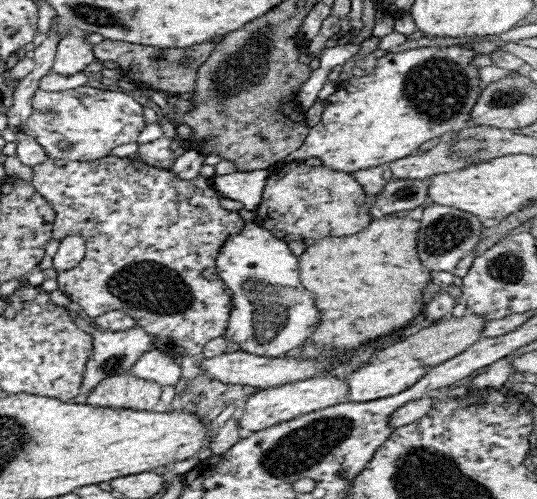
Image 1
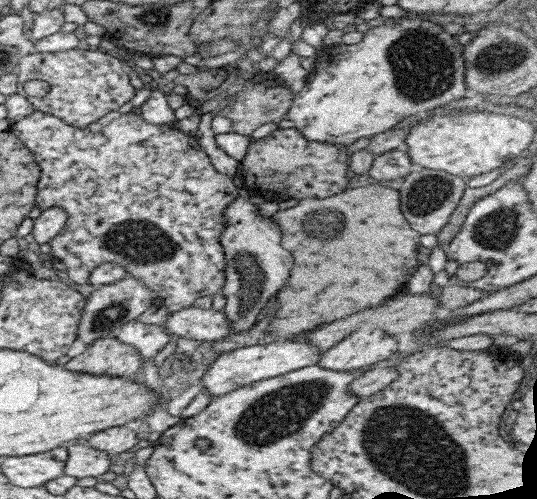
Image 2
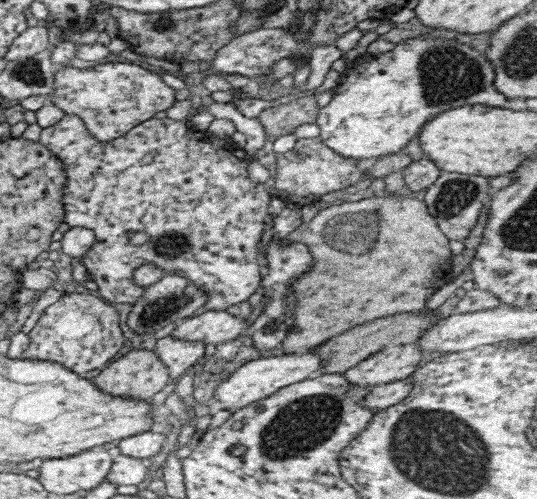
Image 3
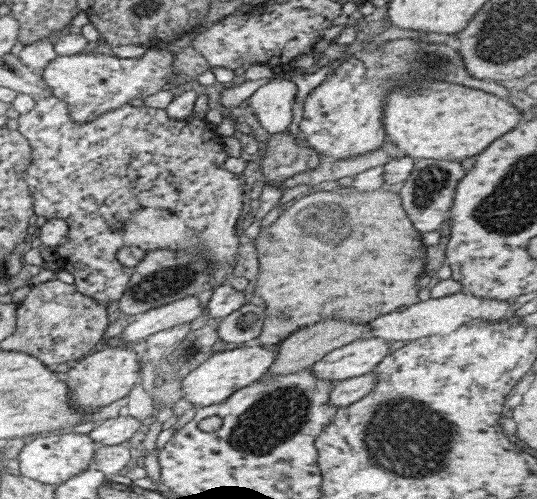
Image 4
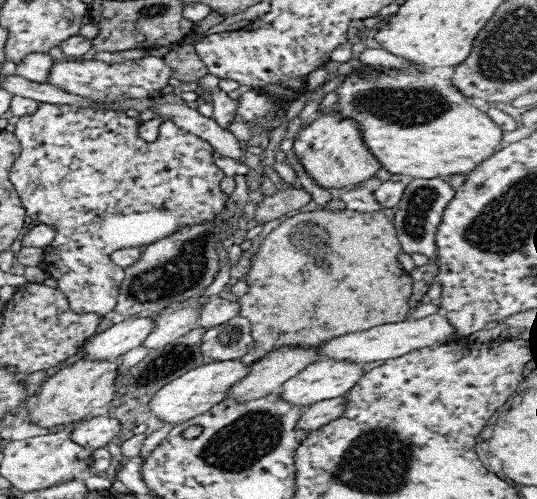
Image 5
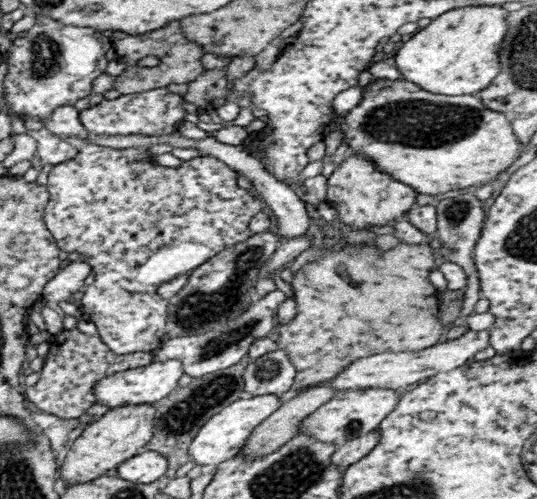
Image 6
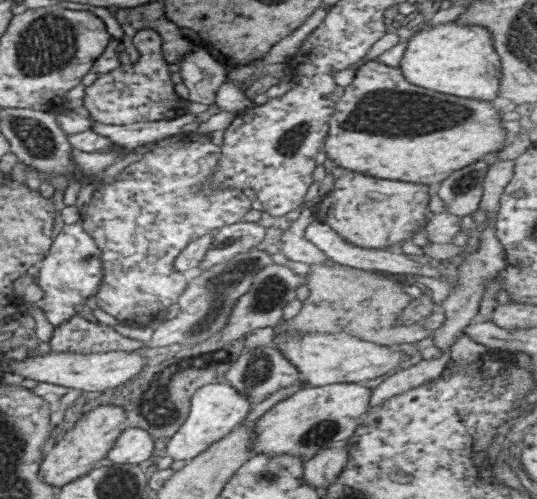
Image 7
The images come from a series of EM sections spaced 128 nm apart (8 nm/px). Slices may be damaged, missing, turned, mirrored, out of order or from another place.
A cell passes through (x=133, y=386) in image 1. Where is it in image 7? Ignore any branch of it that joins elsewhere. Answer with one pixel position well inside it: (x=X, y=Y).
(x=87, y=442)

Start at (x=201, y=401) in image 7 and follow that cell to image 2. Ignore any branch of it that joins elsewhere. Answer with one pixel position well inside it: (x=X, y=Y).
(x=253, y=363)

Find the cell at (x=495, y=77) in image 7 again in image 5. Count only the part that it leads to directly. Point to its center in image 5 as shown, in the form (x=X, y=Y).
(x=434, y=29)

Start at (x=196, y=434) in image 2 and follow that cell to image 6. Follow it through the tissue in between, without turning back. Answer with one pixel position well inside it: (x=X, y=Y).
(x=292, y=496)

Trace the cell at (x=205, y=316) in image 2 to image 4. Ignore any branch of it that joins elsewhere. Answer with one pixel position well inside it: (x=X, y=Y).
(x=186, y=311)

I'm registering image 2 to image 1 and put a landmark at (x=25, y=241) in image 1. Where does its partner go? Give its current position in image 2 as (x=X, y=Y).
(x=9, y=199)

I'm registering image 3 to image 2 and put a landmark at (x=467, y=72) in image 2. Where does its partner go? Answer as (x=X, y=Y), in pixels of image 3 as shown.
(x=493, y=75)

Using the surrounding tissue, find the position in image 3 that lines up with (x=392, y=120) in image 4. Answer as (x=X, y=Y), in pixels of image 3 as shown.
(x=416, y=134)

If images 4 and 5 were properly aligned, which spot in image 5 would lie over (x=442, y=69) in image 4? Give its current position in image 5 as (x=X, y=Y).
(x=438, y=90)

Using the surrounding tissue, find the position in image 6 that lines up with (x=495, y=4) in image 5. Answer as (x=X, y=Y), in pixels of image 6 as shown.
(x=515, y=17)

